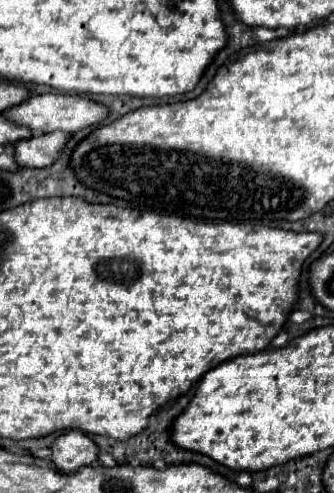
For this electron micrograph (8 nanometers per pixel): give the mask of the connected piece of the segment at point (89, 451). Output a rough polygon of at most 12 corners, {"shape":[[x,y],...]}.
{"shape":[[82,431],[52,445],[52,463],[70,473],[98,459],[98,445]]}

